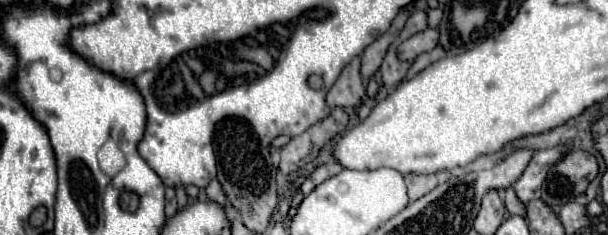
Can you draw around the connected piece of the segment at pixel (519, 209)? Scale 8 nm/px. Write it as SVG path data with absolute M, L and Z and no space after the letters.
M509 187L509 189L505 189L503 193L505 193L505 207L507 207L507 211L509 211L511 215L521 215L521 217L525 217L525 205L519 203L519 197L515 195L515 191Z

